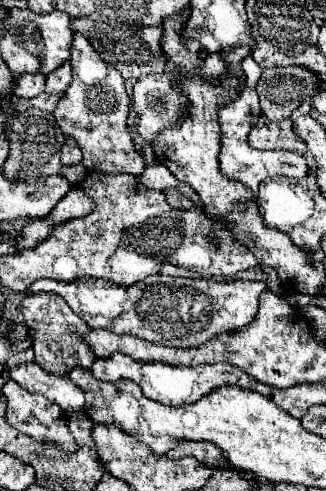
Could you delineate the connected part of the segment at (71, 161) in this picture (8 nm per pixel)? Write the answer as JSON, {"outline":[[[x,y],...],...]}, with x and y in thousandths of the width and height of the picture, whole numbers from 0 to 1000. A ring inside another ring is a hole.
{"outline":[[[199,287],[193,316],[187,316],[187,336],[193,340],[218,340],[218,336],[236,336],[242,328],[248,328],[248,308],[230,295],[230,287]]]}

